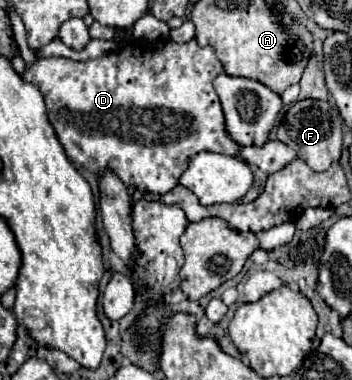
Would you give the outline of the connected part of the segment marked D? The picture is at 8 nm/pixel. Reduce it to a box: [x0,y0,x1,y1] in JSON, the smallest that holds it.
[22,38,242,194]

